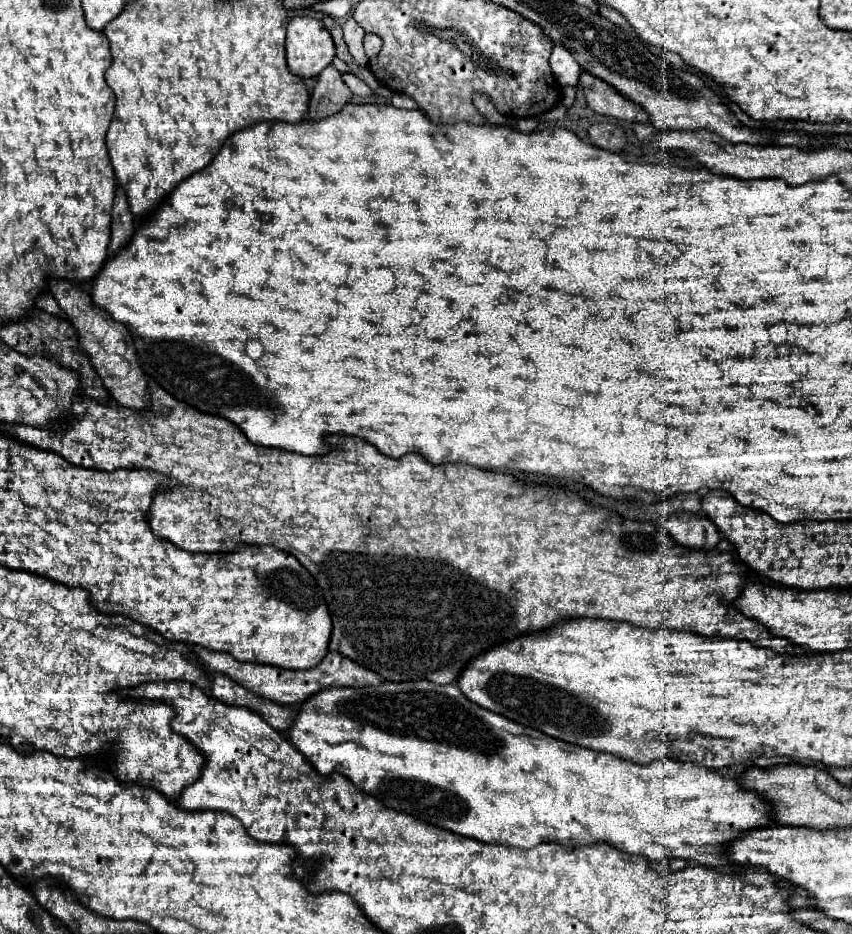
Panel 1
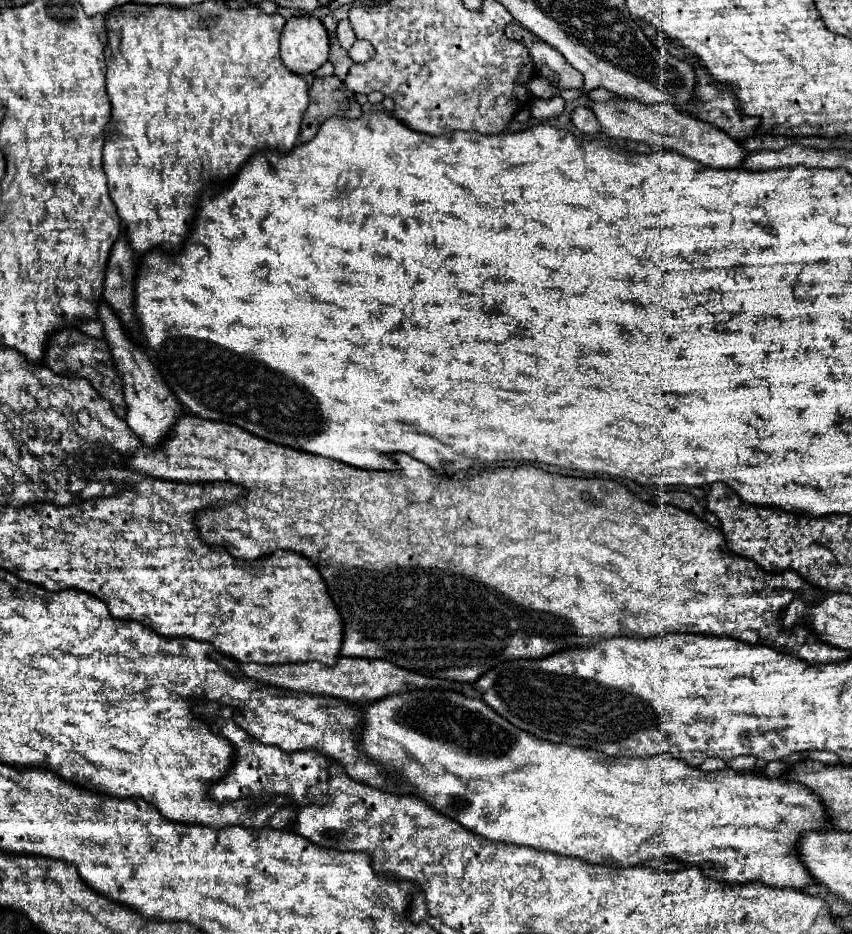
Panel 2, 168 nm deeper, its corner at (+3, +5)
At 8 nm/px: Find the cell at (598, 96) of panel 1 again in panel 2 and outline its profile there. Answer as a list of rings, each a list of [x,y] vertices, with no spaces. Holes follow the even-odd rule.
[[[518,22],[508,24],[506,28],[506,36],[512,40],[518,40],[522,44],[528,44],[530,56],[538,68],[538,72],[542,76],[548,76],[548,80],[558,86],[558,88],[576,88],[576,90],[584,90],[584,76],[572,68],[560,52],[556,52],[556,48],[548,46],[546,42],[538,40],[532,32],[528,32],[526,28],[522,28]]]

